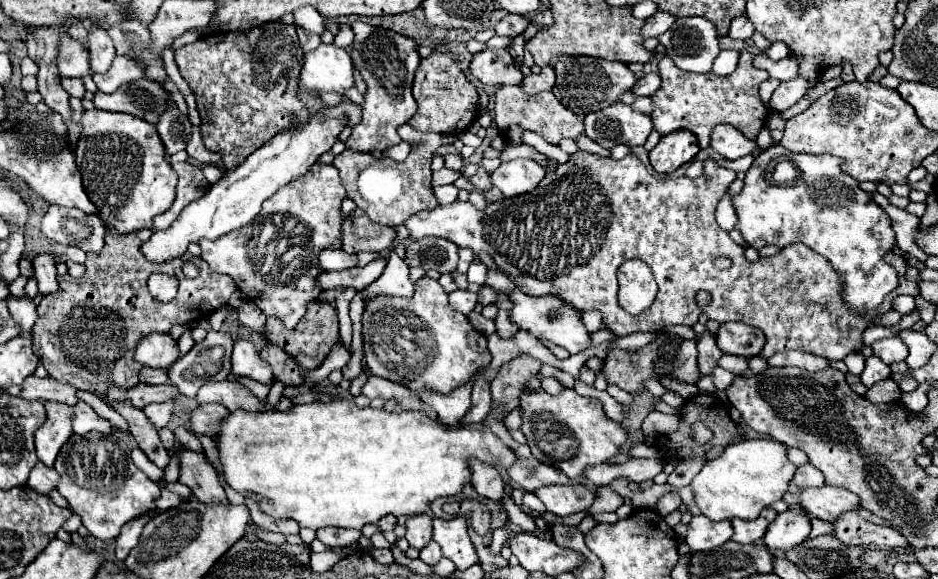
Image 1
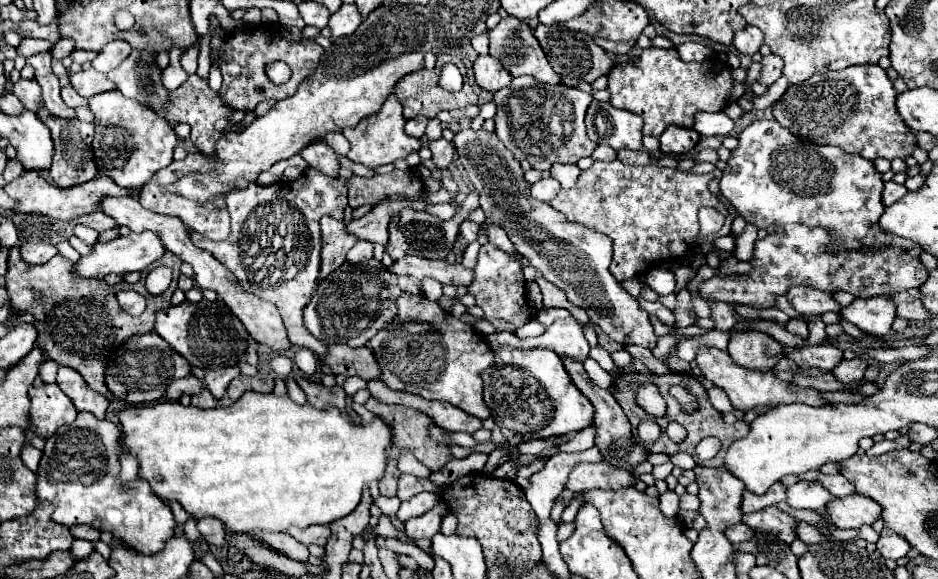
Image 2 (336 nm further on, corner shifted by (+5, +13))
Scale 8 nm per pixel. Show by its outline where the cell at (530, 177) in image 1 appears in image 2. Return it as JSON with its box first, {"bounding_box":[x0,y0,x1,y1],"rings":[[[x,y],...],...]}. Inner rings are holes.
{"bounding_box":[531,178,559,202],"rings":[[[547,178],[547,180],[539,180],[537,184],[531,186],[531,196],[541,200],[541,202],[551,202],[557,192],[559,192],[559,182],[555,178]]]}

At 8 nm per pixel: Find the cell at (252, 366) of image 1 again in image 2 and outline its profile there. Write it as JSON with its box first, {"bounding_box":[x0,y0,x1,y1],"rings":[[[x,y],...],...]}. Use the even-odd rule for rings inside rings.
{"bounding_box":[203,366,239,400],"rings":[[[229,366],[229,368],[219,368],[219,370],[207,370],[203,380],[205,380],[205,388],[213,394],[215,400],[219,400],[225,394],[229,382],[237,376],[239,376],[239,366]]]}

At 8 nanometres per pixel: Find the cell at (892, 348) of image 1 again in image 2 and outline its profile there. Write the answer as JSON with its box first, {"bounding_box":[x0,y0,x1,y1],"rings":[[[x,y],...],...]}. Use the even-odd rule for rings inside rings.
{"bounding_box":[841,296,895,338],"rings":[[[889,296],[855,298],[841,310],[841,318],[849,320],[867,334],[883,338],[891,332],[891,324],[895,320],[895,302]]]}

